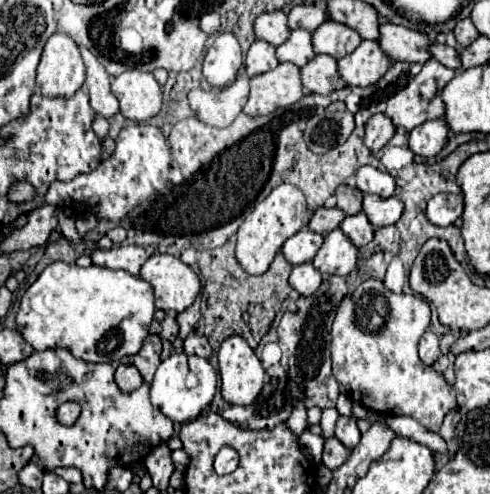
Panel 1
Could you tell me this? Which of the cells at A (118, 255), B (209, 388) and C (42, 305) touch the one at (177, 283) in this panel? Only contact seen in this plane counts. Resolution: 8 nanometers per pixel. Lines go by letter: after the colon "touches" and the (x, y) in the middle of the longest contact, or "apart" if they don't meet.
A: touches (143, 264)
B: apart
C: touches (152, 290)

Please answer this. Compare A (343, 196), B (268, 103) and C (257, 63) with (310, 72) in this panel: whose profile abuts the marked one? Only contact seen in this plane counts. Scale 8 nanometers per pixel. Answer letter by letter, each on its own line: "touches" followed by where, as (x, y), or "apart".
A: apart
B: touches (301, 82)
C: apart

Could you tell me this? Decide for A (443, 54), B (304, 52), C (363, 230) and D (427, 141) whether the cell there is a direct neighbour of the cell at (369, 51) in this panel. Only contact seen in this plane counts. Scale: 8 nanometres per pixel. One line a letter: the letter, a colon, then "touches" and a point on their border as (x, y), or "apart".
A: apart
B: apart
C: apart
D: apart

